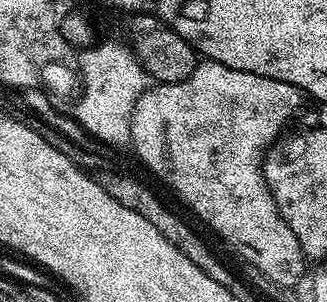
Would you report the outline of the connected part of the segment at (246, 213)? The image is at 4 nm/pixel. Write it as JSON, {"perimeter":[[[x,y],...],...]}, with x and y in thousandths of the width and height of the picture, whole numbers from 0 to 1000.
{"perimeter":[[[630,195],[612,199],[599,212],[590,248],[578,248],[578,262],[566,262],[554,275],[529,275],[526,281],[477,278],[471,288],[440,295],[434,315],[419,328],[413,364],[401,384],[401,477],[398,490],[413,493],[413,507],[661,772],[670,785],[685,785],[706,811],[734,811],[743,838],[758,851],[771,881],[789,881],[810,914],[835,937],[911,947],[911,930],[927,917],[927,874],[933,854],[927,848],[927,821],[908,791],[908,778],[896,778],[896,765],[884,752],[884,738],[872,738],[872,725],[853,709],[853,689],[841,669],[841,652],[823,632],[817,596],[804,589],[804,526],[820,493],[844,477],[853,437],[865,427],[865,411],[924,354],[933,338],[933,311],[927,298],[911,295],[902,281],[887,281],[869,268],[847,262],[823,262],[798,248],[774,248],[749,235],[725,235],[713,222],[688,222],[661,202]]]}

